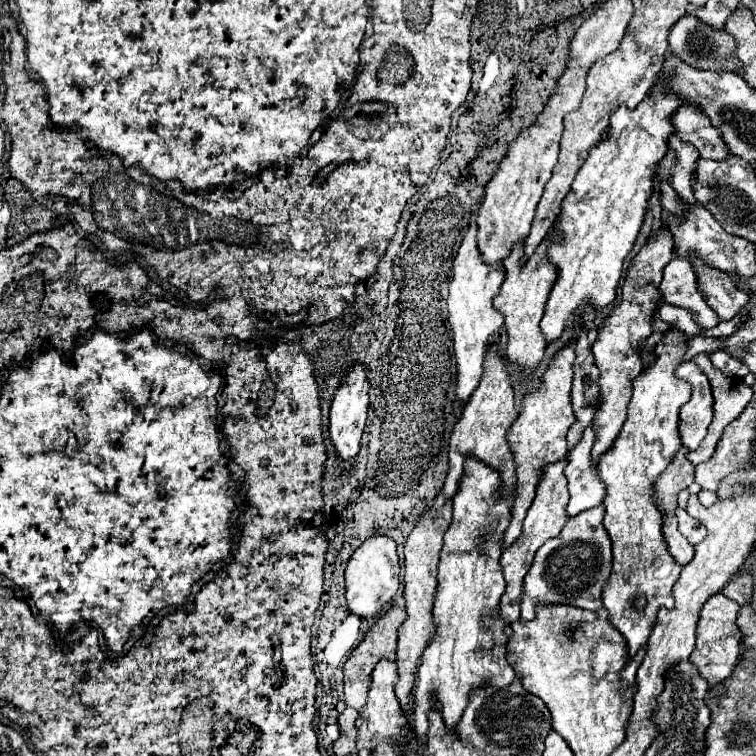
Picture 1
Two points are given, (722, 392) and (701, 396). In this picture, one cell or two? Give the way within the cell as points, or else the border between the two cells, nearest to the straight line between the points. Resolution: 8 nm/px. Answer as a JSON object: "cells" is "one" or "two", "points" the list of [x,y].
{"cells":"two","points":[[687,451],[695,451],[701,445],[714,416],[714,398],[709,379],[692,361]]}

